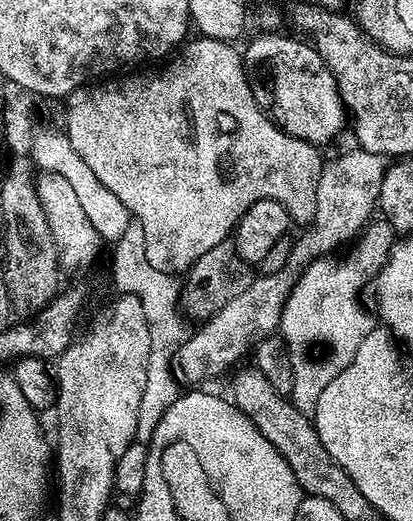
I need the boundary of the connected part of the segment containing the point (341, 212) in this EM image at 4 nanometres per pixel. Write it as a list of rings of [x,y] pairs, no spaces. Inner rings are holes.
[[[354,146],[351,148],[351,152],[346,152],[343,156],[336,157],[335,160],[327,159],[323,163],[322,170],[318,173],[314,221],[303,231],[306,233],[298,241],[295,239],[291,243],[290,257],[286,265],[271,276],[259,275],[257,278],[251,279],[248,290],[244,290],[244,294],[239,294],[237,298],[232,298],[232,302],[228,302],[228,306],[224,306],[224,310],[220,310],[216,315],[205,321],[199,327],[202,328],[199,332],[191,331],[187,335],[186,341],[180,345],[176,355],[176,372],[182,380],[183,378],[186,379],[190,386],[205,385],[202,384],[205,380],[214,380],[217,376],[224,375],[231,367],[230,372],[239,363],[237,360],[246,351],[249,353],[267,336],[275,335],[279,331],[282,322],[282,311],[288,302],[288,294],[294,289],[294,281],[298,273],[303,268],[307,268],[308,265],[314,263],[315,260],[329,257],[333,253],[330,252],[333,248],[338,248],[341,244],[346,243],[346,245],[349,245],[361,233],[362,229],[370,223],[378,208],[380,186],[388,164],[383,157],[368,154],[360,147]]]

